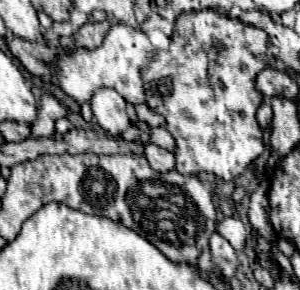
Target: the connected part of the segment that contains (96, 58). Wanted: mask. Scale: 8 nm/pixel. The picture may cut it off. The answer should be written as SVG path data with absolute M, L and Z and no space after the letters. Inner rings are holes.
M115 23L97 49L85 49L85 47L69 49L67 53L61 53L55 61L51 61L53 67L51 79L79 105L89 101L99 87L111 87L119 91L125 97L125 101L137 105L145 101L141 69L149 63L151 55L153 55L153 45L149 43L147 35L141 29L129 29L123 23Z

